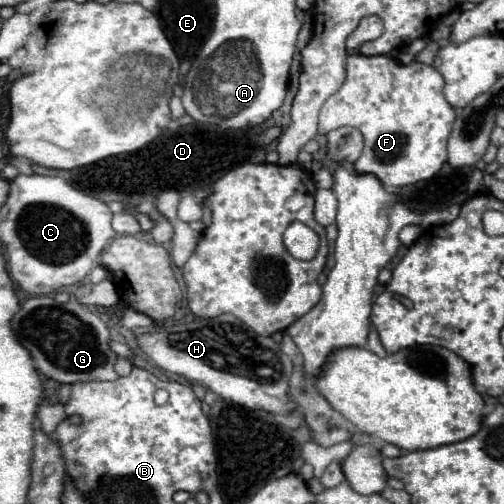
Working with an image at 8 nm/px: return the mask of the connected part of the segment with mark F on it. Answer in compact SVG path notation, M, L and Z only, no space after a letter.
M354 53L348 57L346 83L334 95L330 95L328 101L324 103L324 107L320 109L320 127L318 129L322 135L332 129L344 127L344 125L360 129L364 135L366 147L364 147L360 159L356 161L354 171L356 173L374 173L388 189L426 181L426 179L434 177L448 159L446 143L448 143L448 135L452 131L452 123L456 119L456 111L444 99L442 89L444 89L442 75L430 65L422 65L422 63L402 65L390 55L368 57L368 55Z

